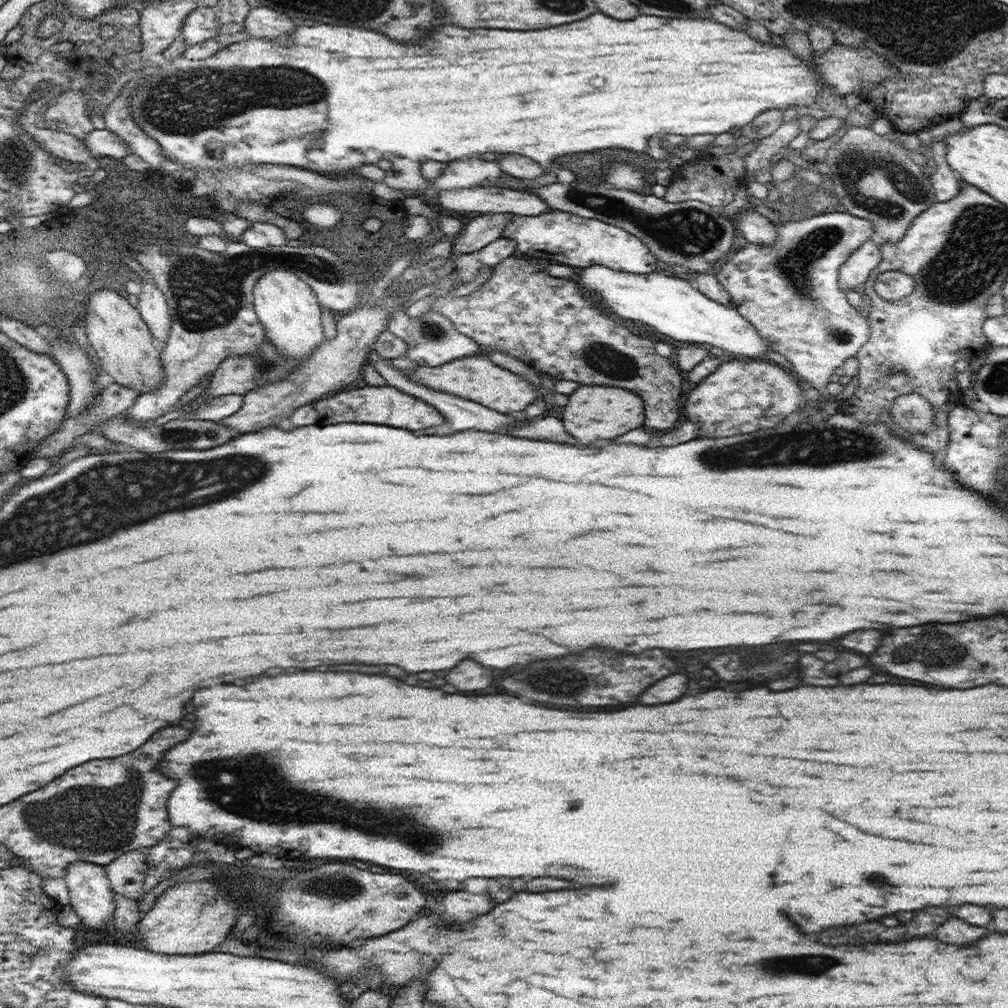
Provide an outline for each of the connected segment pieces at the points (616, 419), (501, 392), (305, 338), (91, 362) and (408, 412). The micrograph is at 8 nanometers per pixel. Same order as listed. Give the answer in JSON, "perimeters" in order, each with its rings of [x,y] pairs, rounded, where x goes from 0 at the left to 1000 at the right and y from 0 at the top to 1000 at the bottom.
{"perimeters":[[[[573,383],[565,391],[563,401],[560,403],[558,419],[562,429],[565,429],[575,438],[583,440],[591,435],[611,435],[627,425],[639,421],[639,399],[633,391],[619,385],[601,385],[601,383]]],[[[459,353],[434,364],[416,363],[410,369],[403,369],[403,372],[407,372],[410,377],[417,379],[421,384],[438,387],[474,401],[480,399],[480,403],[503,412],[513,412],[528,397],[534,395],[534,389],[524,381],[522,375],[516,375],[508,371],[506,367],[492,363],[482,353]]],[[[274,267],[260,273],[251,286],[251,301],[253,311],[261,321],[264,338],[273,341],[274,347],[284,355],[296,357],[308,353],[323,337],[317,318],[319,304],[308,283],[291,270]]],[[[62,337],[50,339],[50,347],[57,362],[68,377],[69,399],[65,413],[76,415],[97,393],[98,357],[96,353],[91,354],[79,343],[58,343],[58,339]]],[[[385,381],[383,383],[362,382],[355,386],[335,388],[331,393],[313,398],[310,402],[317,413],[319,423],[341,419],[365,420],[415,429],[421,425],[438,423],[441,419],[440,412],[434,405]]]]}

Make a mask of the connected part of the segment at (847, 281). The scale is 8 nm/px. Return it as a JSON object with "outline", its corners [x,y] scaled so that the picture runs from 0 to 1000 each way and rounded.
{"outline":[[[870,235],[856,240],[832,266],[832,283],[839,290],[855,284],[873,262],[874,246]]]}

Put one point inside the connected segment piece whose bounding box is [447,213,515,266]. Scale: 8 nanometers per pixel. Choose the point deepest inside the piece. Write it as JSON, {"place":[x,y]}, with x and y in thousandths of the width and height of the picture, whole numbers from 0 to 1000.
{"place":[482,226]}

